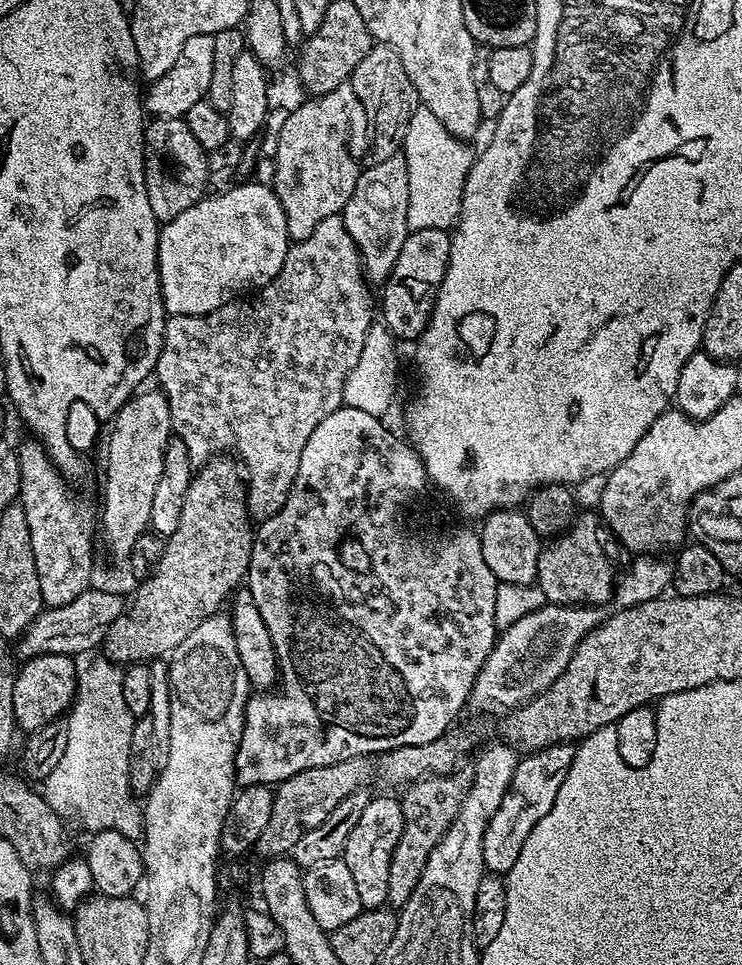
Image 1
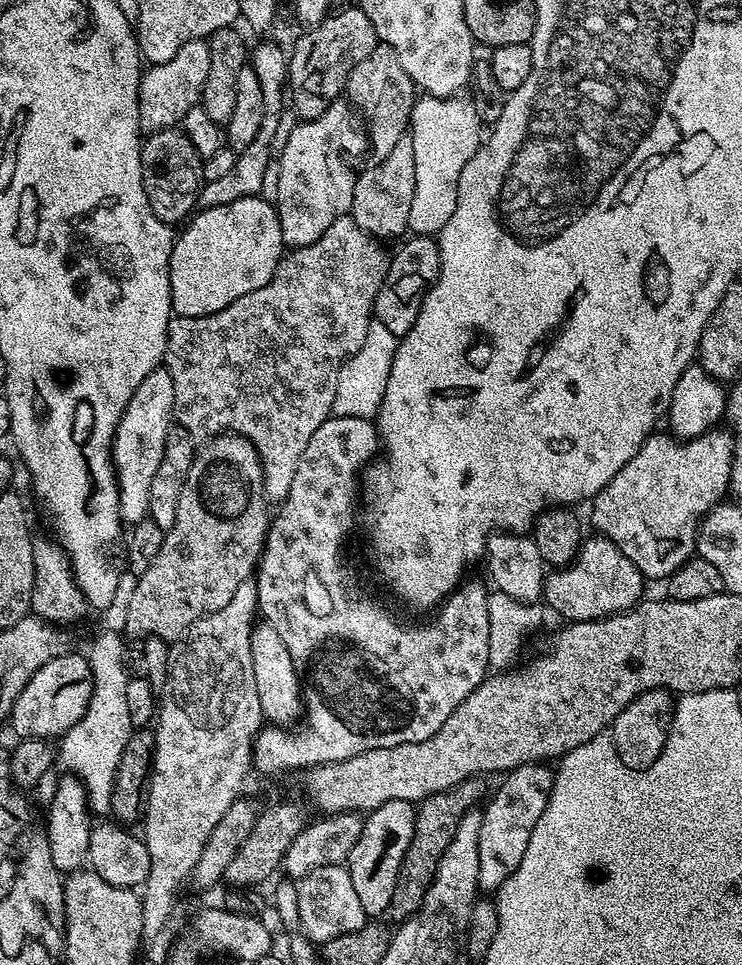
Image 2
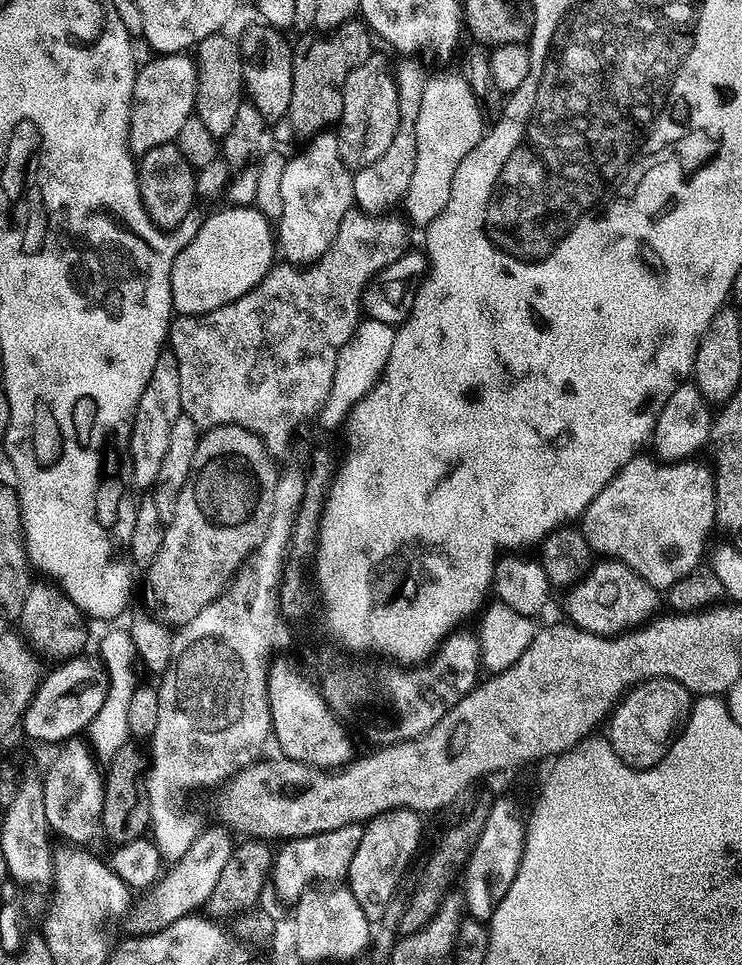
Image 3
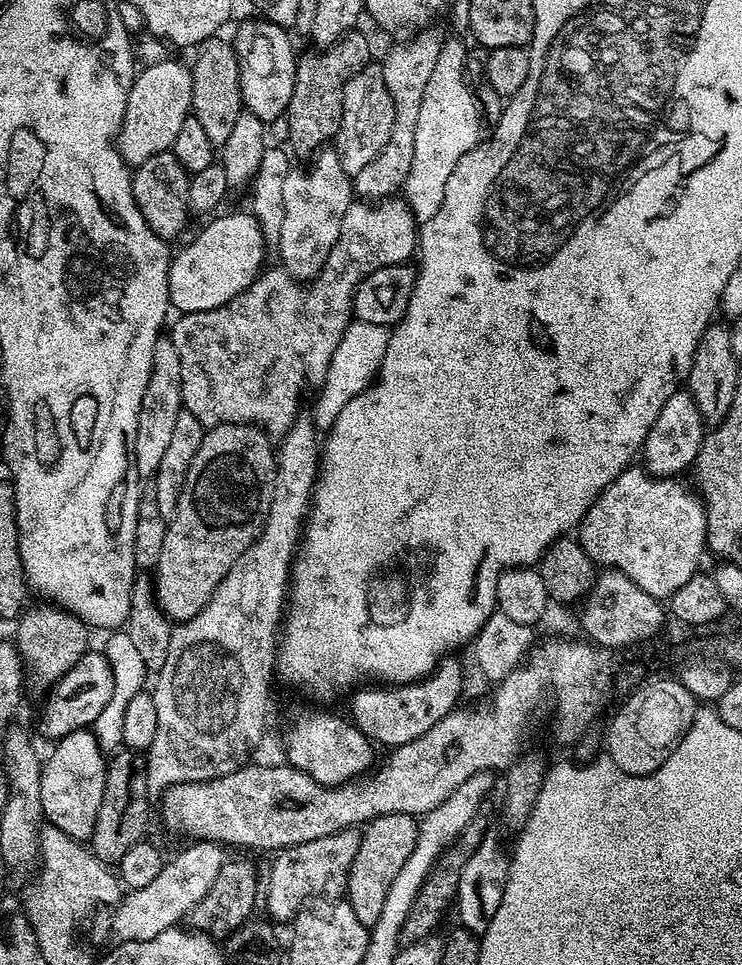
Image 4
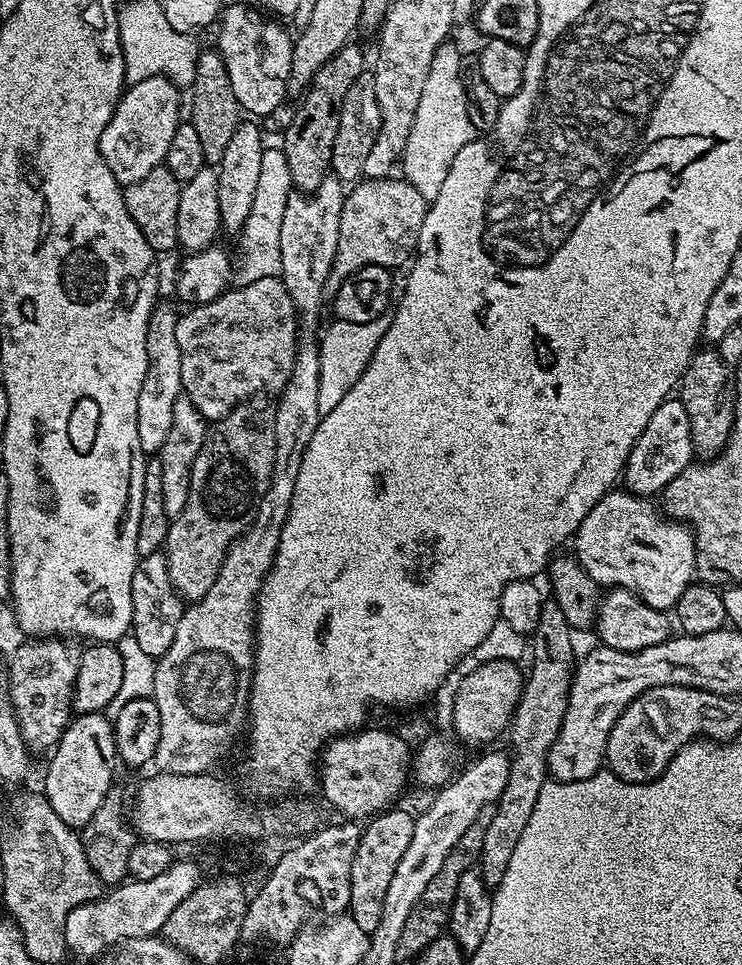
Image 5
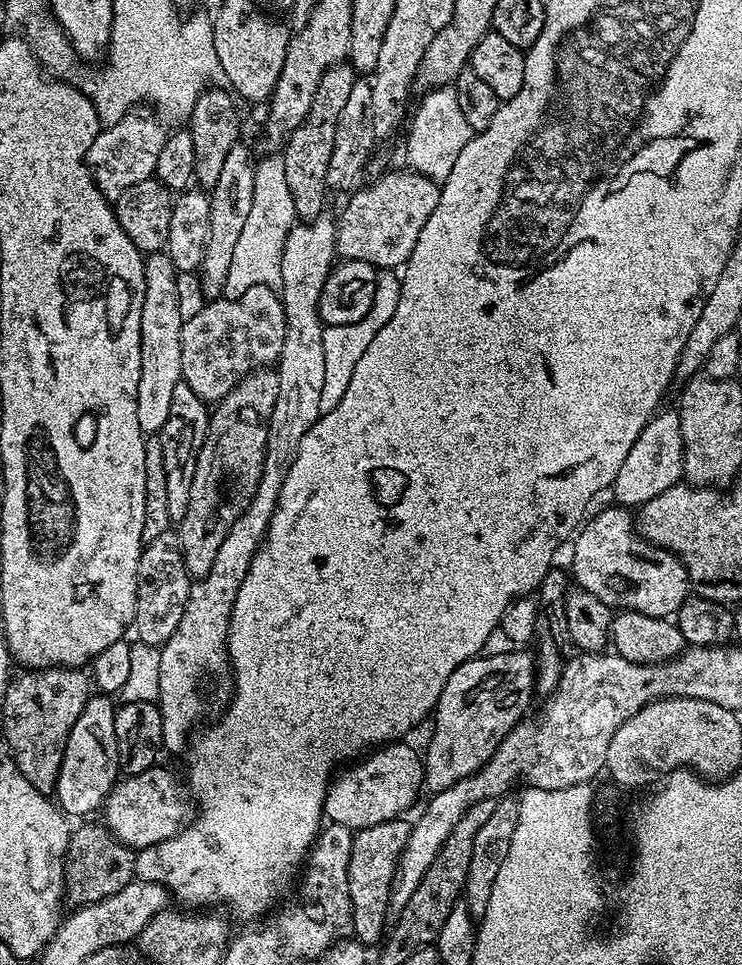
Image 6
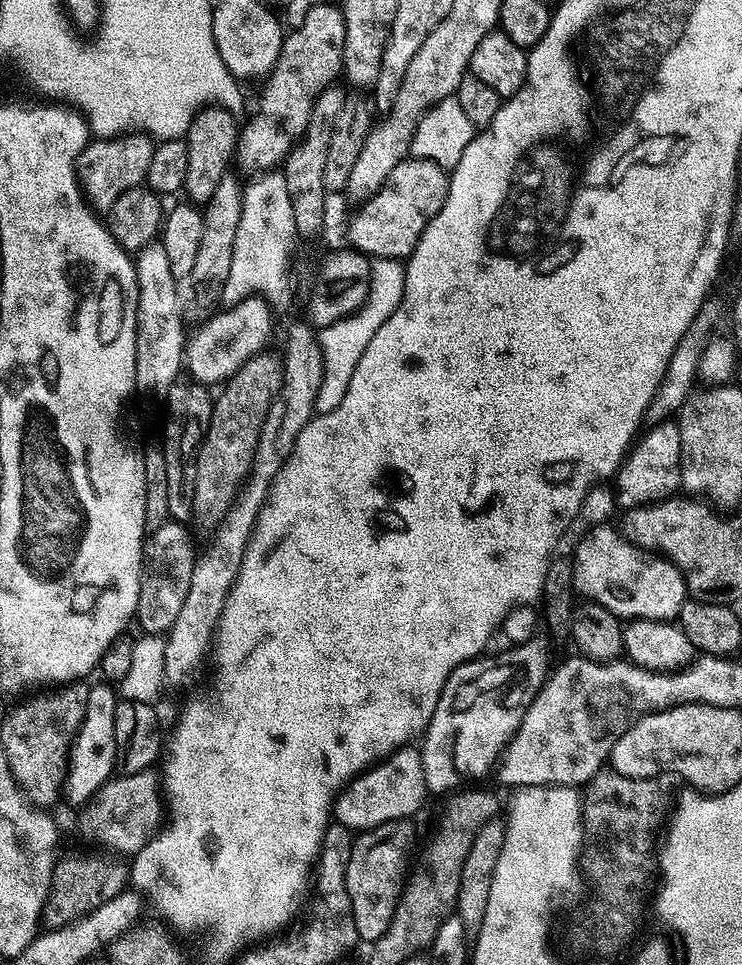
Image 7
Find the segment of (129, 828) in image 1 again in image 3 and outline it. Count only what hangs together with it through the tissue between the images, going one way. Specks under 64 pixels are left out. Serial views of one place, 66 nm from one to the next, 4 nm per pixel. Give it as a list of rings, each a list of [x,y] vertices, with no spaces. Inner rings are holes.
[[[120,628],[110,629],[100,640],[98,659],[108,673],[108,693],[106,700],[102,702],[102,708],[98,710],[98,714],[94,714],[94,718],[87,726],[86,740],[91,751],[99,759],[101,756],[101,761],[106,762],[114,754],[118,754],[118,746],[127,744],[130,740],[126,726],[126,713],[130,707],[130,694],[134,694],[138,686],[138,679],[136,680],[135,674],[132,673],[132,664],[135,665],[137,659],[131,631],[124,629],[123,632]]]

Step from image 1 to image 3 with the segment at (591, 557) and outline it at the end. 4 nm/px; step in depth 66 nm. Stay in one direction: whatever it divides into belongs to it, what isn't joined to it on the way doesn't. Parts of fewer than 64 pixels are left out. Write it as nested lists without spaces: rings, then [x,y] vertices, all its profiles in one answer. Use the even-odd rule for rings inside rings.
[[[600,558],[589,567],[588,571],[563,594],[564,612],[569,621],[576,627],[593,632],[599,636],[618,636],[629,628],[639,627],[657,615],[656,607],[662,604],[662,596],[657,589],[650,586],[650,582],[643,580],[638,573],[630,570],[621,560]]]

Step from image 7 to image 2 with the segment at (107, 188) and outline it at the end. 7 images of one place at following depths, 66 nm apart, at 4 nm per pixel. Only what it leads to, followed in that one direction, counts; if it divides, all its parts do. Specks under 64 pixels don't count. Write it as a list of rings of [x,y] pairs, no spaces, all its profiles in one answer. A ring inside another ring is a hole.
[[[207,39],[186,42],[186,46],[182,46],[182,50],[174,54],[174,58],[170,58],[170,62],[151,65],[141,75],[138,90],[141,133],[151,134],[161,132],[163,128],[177,127],[183,121],[186,110],[199,105],[202,86],[206,86],[206,74],[210,74]]]

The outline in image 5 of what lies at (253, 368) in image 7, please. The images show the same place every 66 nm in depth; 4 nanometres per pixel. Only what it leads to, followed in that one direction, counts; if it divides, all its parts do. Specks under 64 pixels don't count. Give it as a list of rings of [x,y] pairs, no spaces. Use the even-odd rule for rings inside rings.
[[[268,398],[245,400],[228,416],[215,421],[209,427],[206,438],[202,442],[202,450],[198,450],[198,458],[194,458],[194,466],[190,474],[190,490],[186,498],[186,506],[182,514],[178,514],[168,525],[168,542],[166,555],[170,566],[170,582],[174,582],[176,593],[188,602],[200,600],[214,586],[214,578],[218,578],[218,570],[230,550],[230,546],[243,532],[251,526],[260,505],[260,499],[268,493],[274,470],[274,422],[276,421],[276,404]]]

